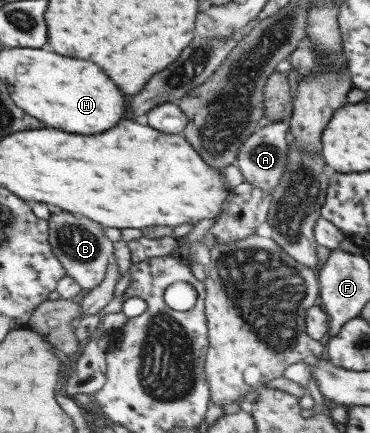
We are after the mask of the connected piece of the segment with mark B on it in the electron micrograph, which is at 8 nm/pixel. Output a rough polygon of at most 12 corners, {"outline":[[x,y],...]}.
{"outline":[[51,210],[50,245],[86,291],[115,259],[105,227]]}

